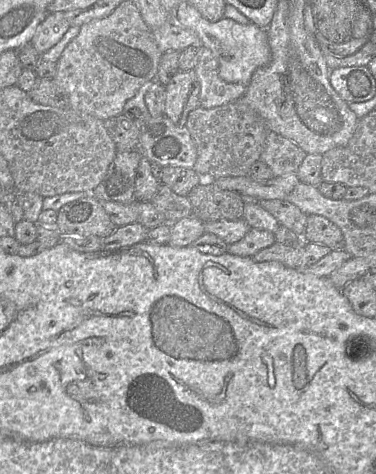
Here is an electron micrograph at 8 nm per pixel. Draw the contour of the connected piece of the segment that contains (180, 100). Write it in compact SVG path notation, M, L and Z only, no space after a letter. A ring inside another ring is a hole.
M195 70L178 71L165 86L164 115L176 126L185 126L189 113L200 107L199 93Z

